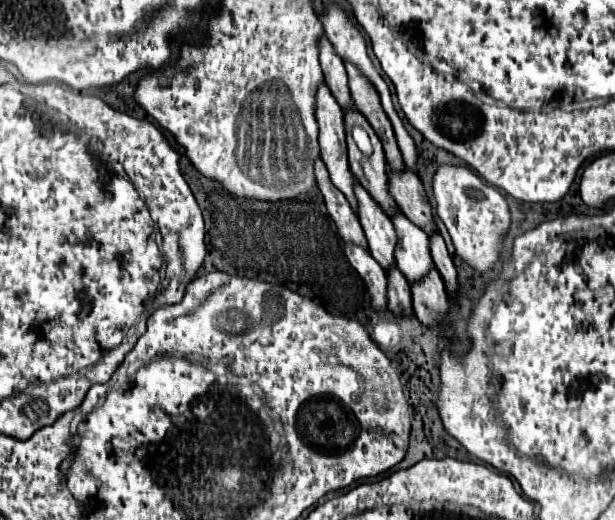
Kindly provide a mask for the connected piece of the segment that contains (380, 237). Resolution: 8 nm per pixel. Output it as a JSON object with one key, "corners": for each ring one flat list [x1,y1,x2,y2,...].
{"corners":[[360,181,354,183,354,195,358,201,358,219,368,239,368,249,374,255,374,259,384,269,388,269,394,263,394,225,390,217,384,213,384,209,374,201,374,197,360,185]]}

